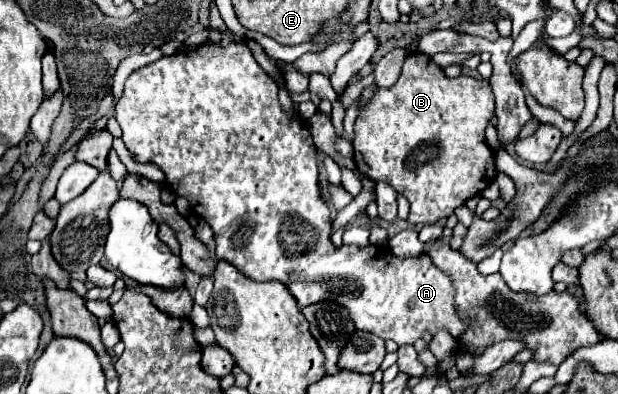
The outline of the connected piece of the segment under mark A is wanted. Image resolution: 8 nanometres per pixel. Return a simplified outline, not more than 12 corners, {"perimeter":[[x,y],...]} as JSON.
{"perimeter":[[243,40],[115,108],[217,258],[399,346],[455,338],[429,256],[335,248],[317,148]]}

